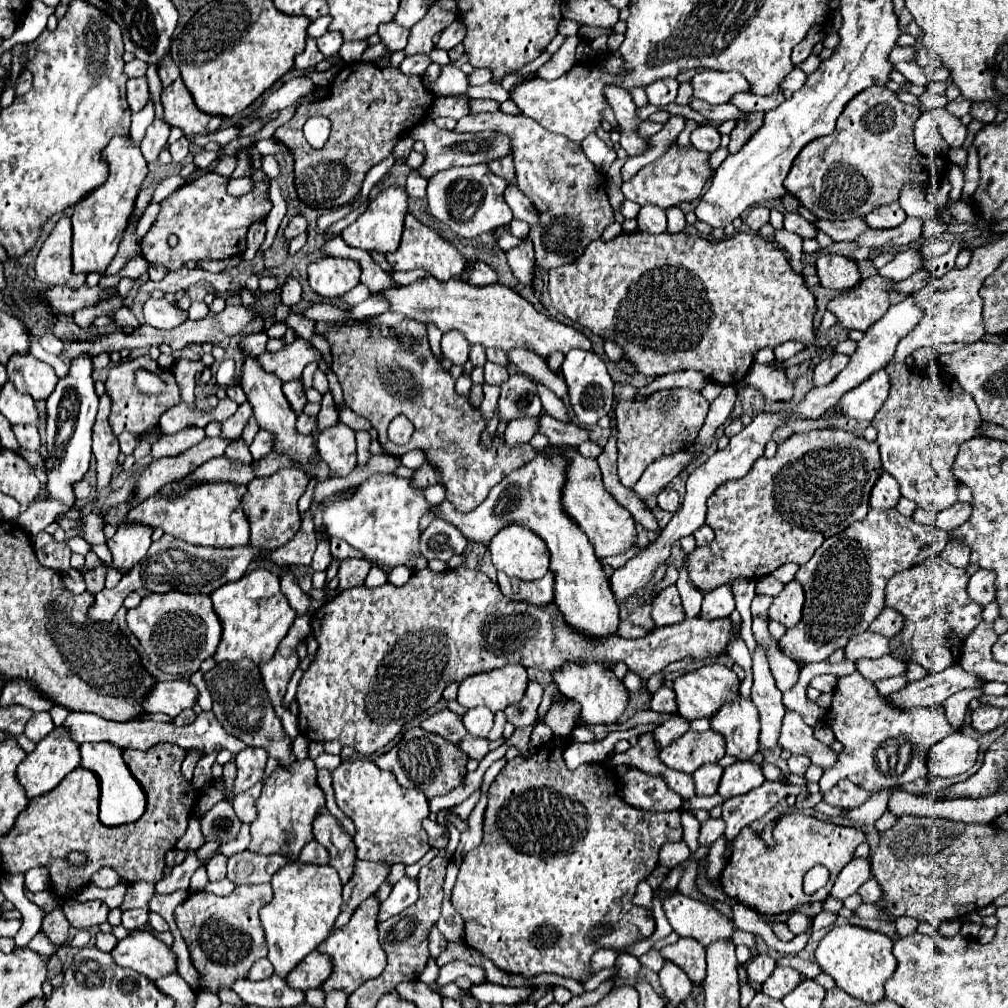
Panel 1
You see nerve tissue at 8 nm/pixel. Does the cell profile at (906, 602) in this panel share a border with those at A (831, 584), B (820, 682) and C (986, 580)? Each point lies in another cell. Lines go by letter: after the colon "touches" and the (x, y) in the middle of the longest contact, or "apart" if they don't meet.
A: touches (899, 572)
B: apart
C: touches (970, 597)

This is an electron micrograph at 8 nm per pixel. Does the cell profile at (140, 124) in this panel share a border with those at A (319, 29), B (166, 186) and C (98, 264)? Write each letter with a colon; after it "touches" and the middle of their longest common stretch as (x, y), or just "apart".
A: apart
B: apart
C: touches (132, 143)

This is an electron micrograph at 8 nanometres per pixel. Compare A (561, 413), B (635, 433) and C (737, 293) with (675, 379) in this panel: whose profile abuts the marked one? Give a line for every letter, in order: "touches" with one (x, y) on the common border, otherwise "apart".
A: apart
B: touches (675, 387)
C: touches (683, 370)

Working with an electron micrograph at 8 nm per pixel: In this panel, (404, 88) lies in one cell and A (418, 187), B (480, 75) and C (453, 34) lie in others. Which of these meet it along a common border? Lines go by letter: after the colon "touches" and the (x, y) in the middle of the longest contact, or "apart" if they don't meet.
A: apart
B: apart
C: apart

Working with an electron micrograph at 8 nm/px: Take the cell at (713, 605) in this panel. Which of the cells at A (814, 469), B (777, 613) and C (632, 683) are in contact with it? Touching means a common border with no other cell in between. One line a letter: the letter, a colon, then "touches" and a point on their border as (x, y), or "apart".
A: touches (717, 586)
B: apart
C: apart

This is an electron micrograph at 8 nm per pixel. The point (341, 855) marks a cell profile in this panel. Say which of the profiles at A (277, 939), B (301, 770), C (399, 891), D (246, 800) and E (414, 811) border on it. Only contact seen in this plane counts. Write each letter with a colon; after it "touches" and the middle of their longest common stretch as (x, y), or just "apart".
A: touches (336, 872)
B: touches (314, 820)
C: apart
D: apart
E: touches (355, 847)

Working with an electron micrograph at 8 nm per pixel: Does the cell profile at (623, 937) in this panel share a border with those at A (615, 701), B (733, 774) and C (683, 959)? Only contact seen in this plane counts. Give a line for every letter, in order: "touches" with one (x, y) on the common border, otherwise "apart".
A: touches (575, 701)
B: apart
C: apart

